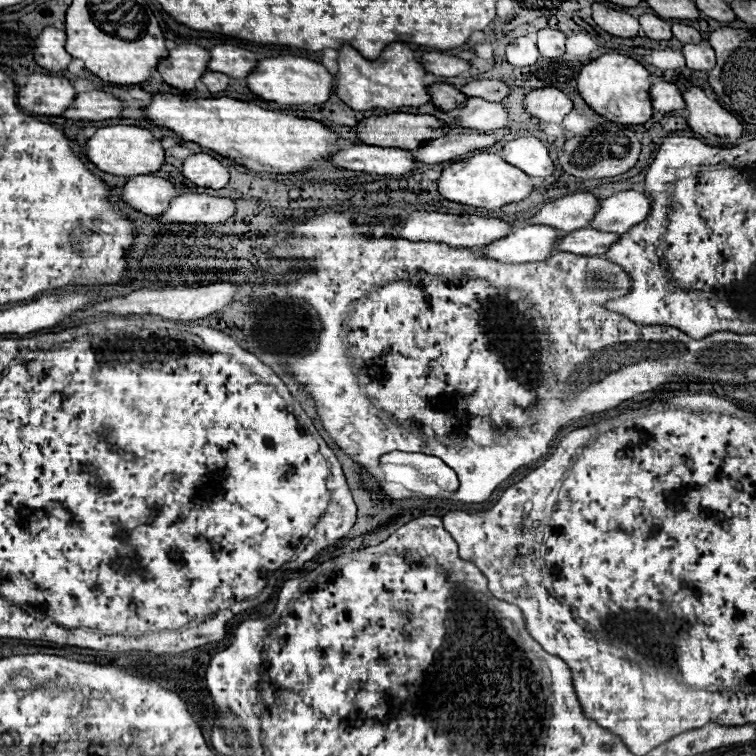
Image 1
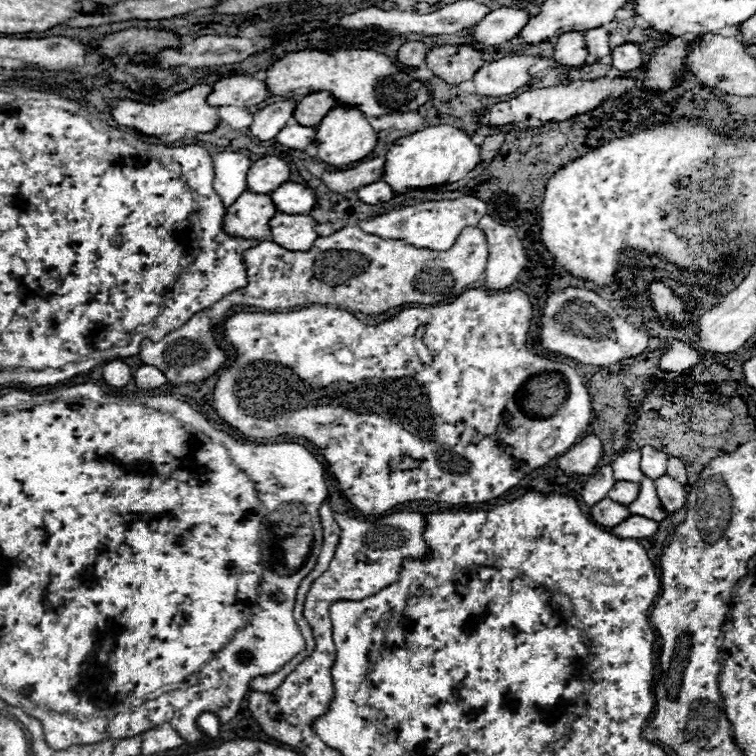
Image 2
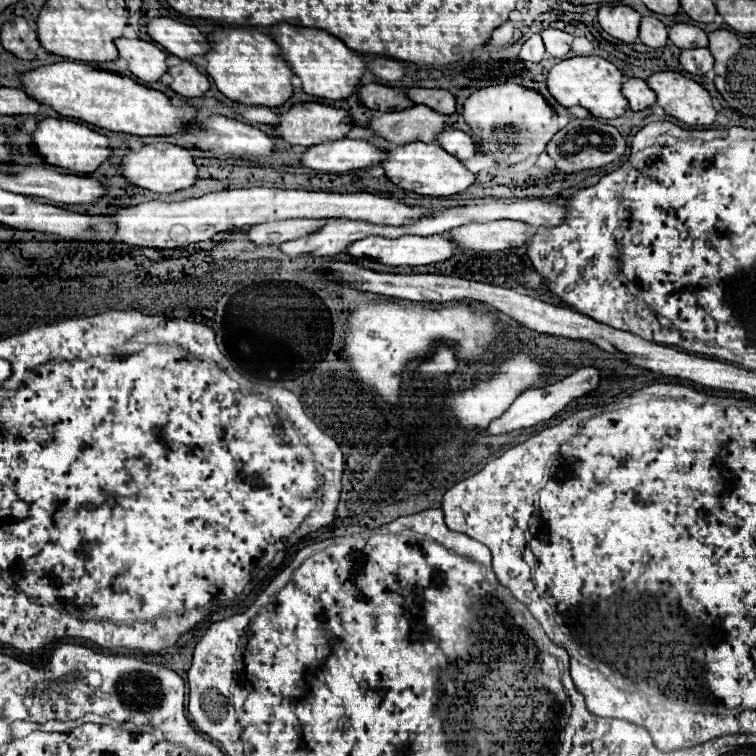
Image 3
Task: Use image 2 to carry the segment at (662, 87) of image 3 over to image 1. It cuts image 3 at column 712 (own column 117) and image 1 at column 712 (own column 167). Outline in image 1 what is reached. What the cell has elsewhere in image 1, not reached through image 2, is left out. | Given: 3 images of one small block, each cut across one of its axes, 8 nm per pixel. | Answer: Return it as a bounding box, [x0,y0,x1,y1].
[682,88,740,144]

